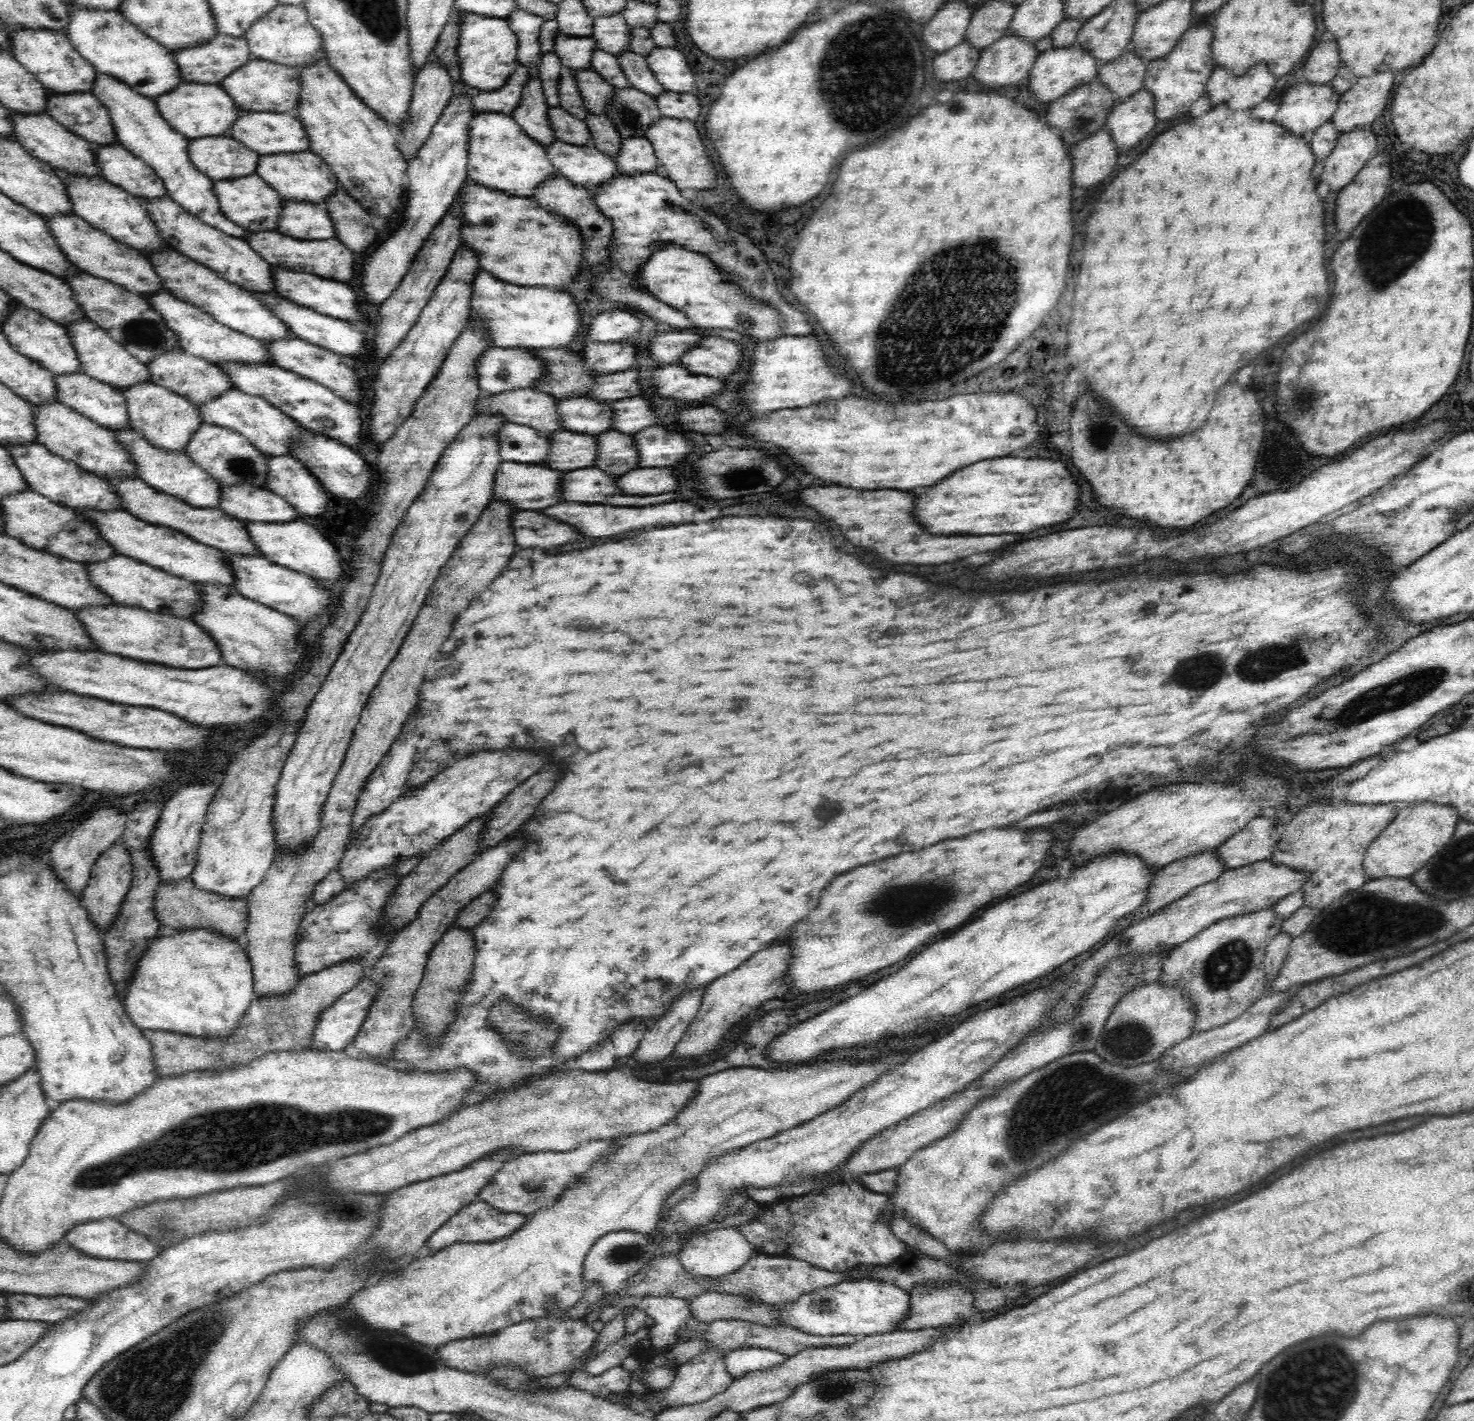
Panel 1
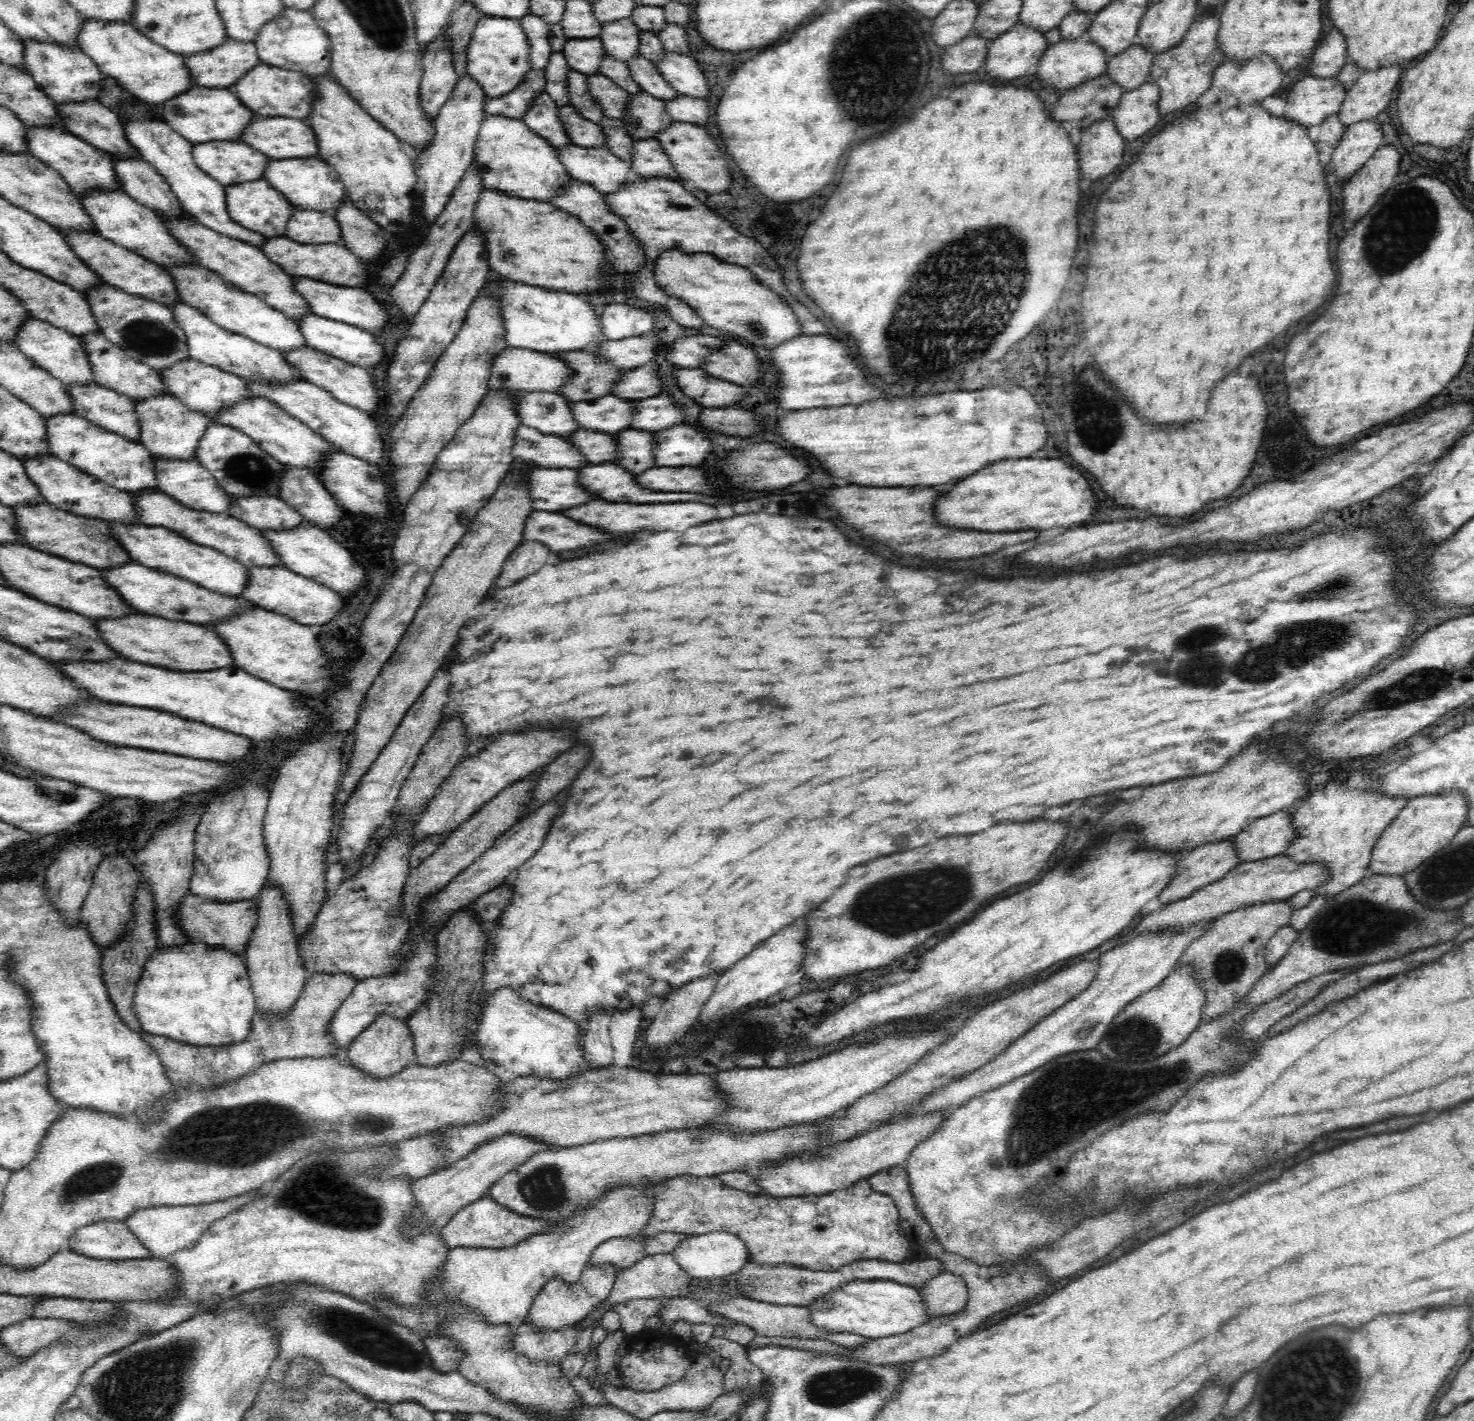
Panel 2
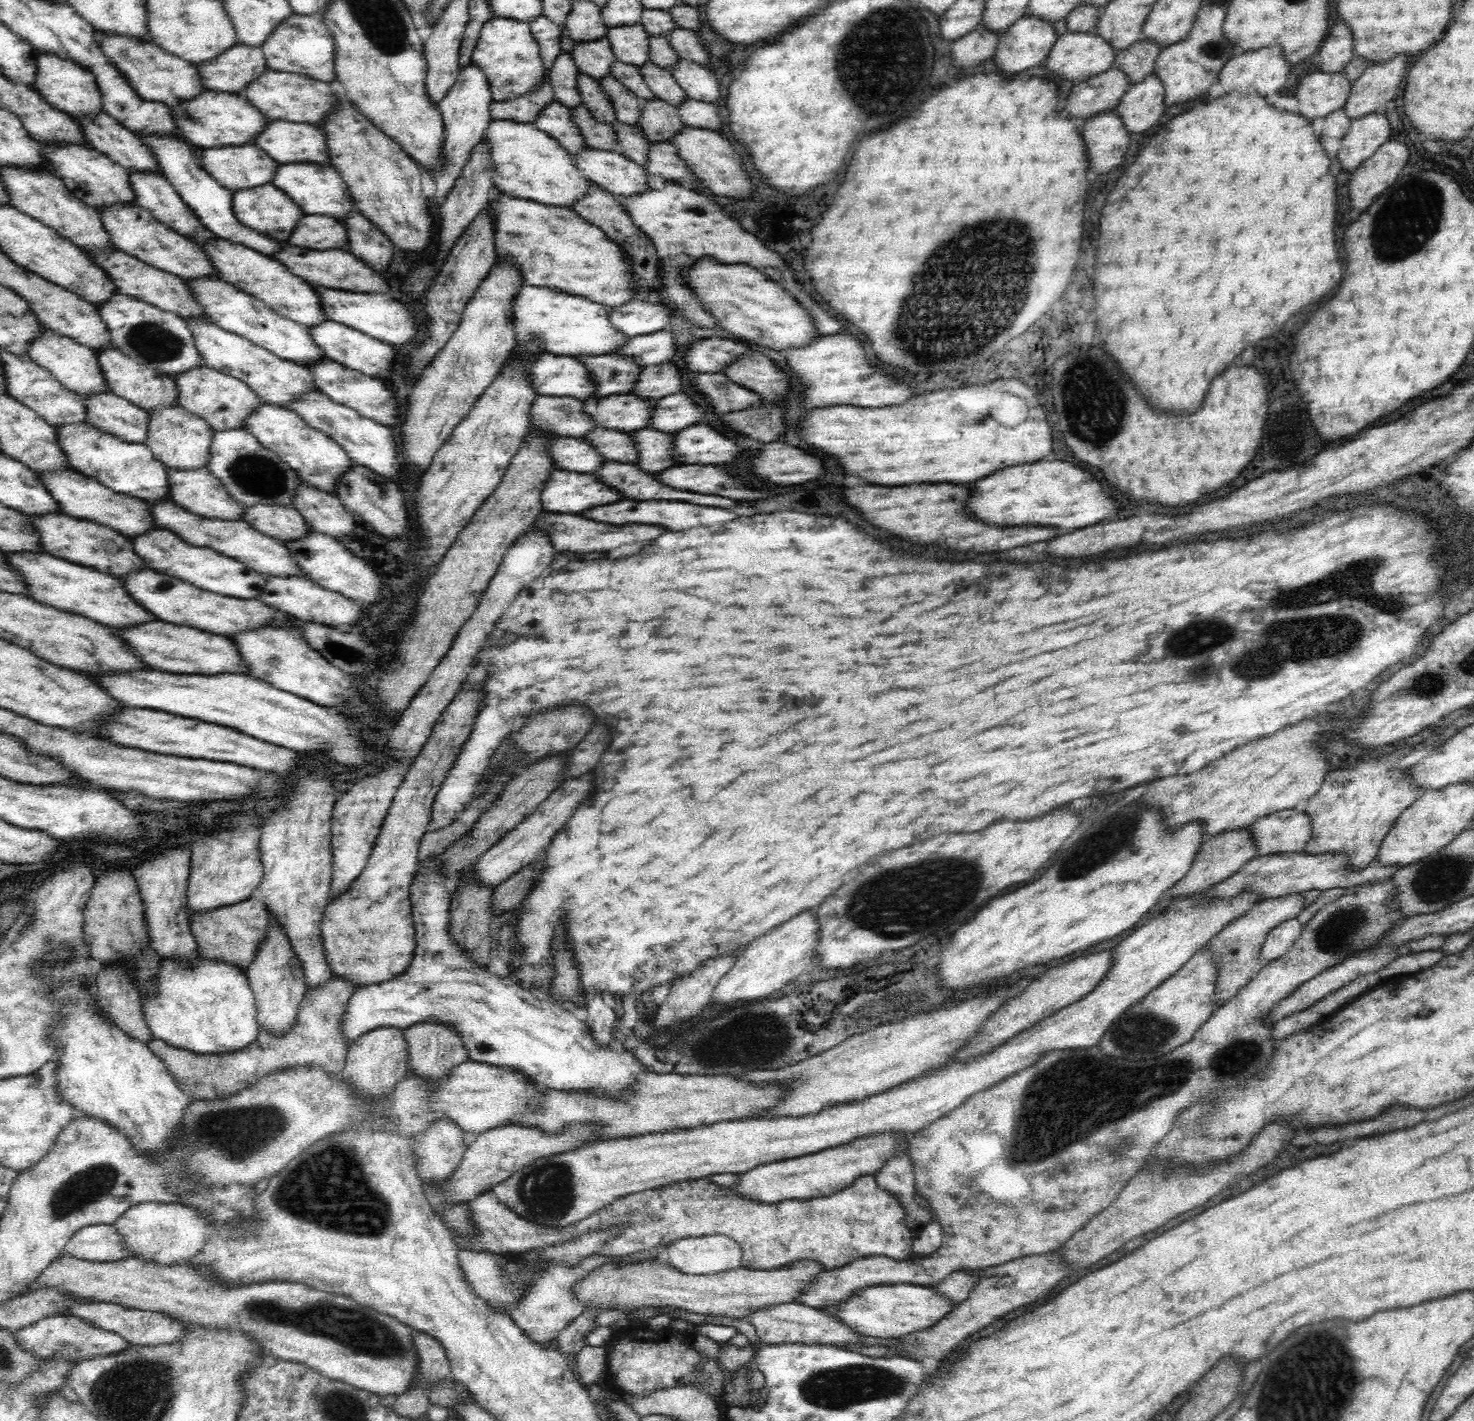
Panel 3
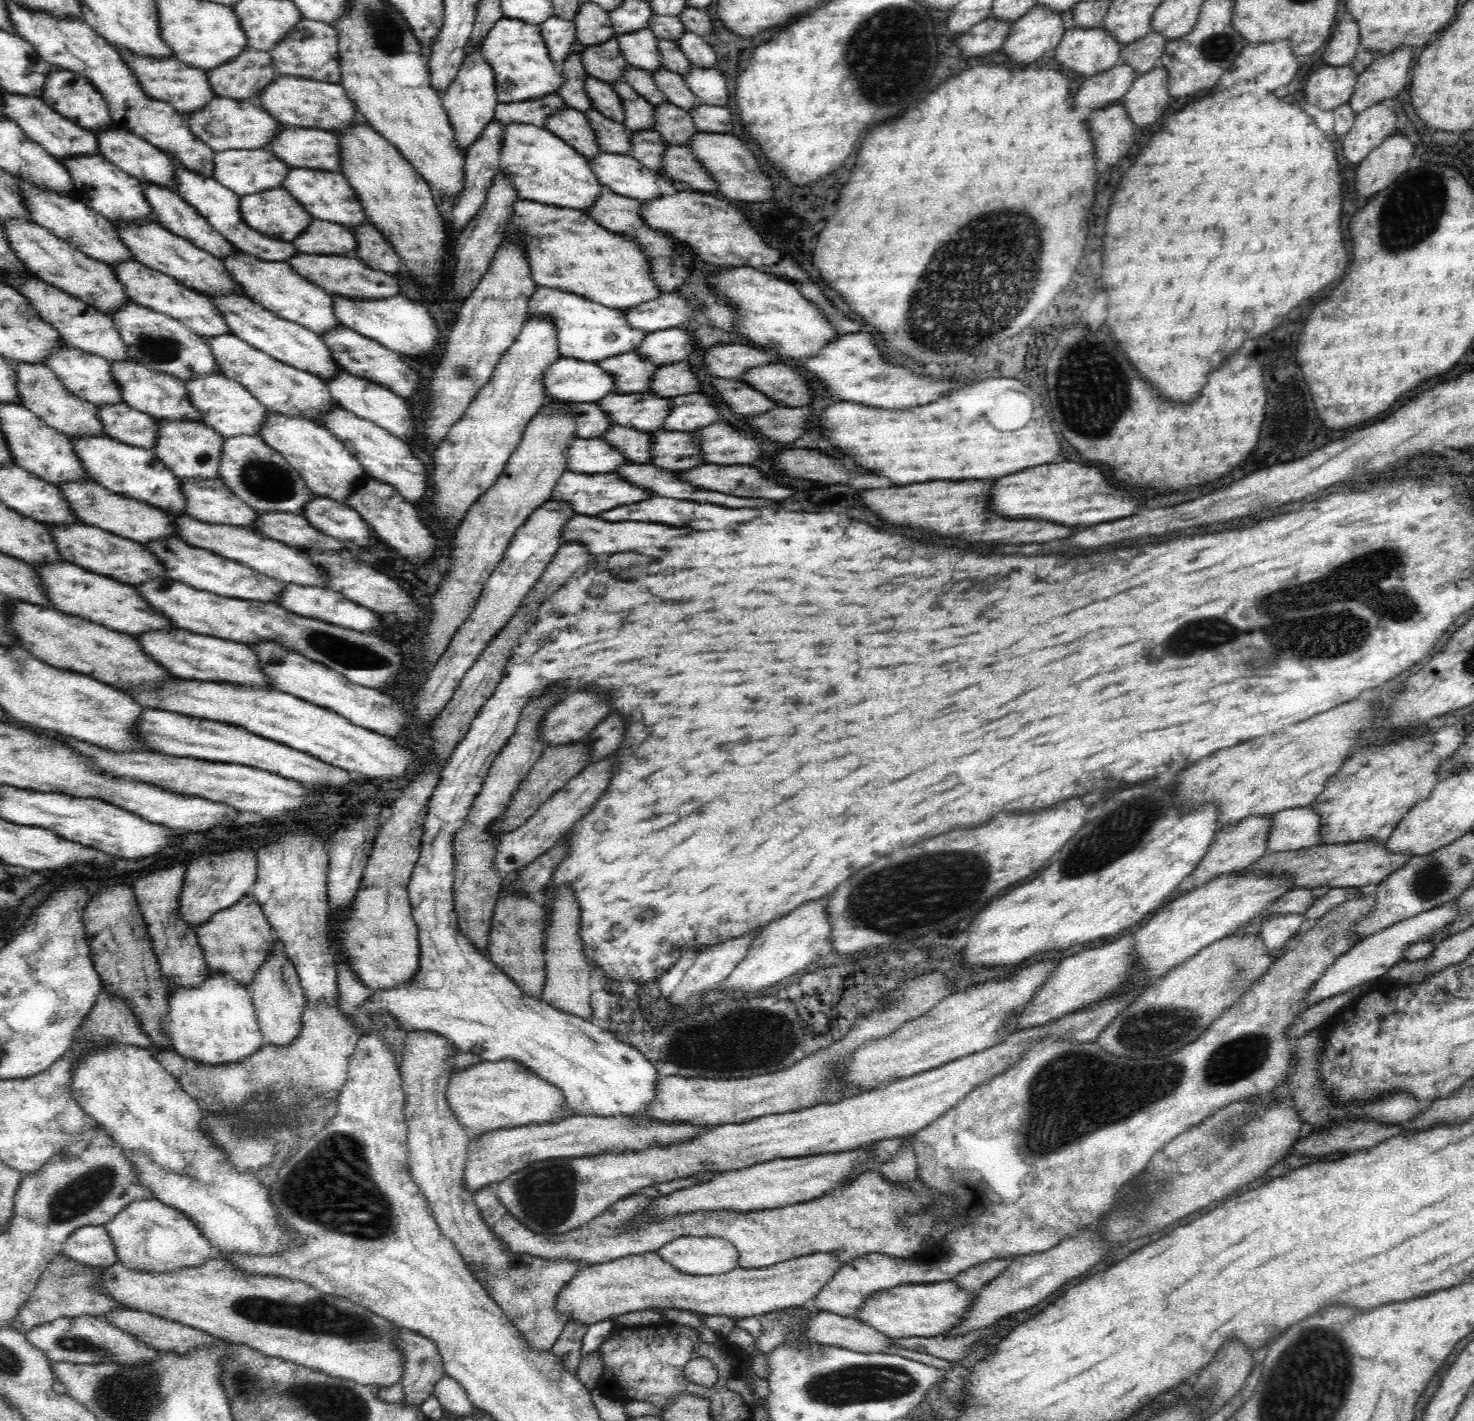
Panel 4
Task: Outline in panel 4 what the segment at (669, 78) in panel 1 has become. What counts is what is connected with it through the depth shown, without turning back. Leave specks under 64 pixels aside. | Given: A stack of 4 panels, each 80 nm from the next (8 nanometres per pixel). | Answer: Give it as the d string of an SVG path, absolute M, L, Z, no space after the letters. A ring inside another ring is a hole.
M692 65L684 79L700 103L729 108L730 92L726 87L726 77L719 68L700 68Z

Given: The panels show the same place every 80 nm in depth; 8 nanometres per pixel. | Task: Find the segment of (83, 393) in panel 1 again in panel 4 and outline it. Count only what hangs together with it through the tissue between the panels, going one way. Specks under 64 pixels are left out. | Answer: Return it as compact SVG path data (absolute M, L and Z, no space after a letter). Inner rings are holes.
M124 403L97 407L98 419L108 437L153 451L159 424L154 417Z

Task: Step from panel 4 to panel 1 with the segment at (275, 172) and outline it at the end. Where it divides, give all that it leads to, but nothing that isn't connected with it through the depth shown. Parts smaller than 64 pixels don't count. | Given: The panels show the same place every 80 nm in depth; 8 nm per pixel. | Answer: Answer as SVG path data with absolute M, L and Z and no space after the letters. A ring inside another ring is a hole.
M232 136L197 137L189 142L191 164L213 182L255 174L260 155Z

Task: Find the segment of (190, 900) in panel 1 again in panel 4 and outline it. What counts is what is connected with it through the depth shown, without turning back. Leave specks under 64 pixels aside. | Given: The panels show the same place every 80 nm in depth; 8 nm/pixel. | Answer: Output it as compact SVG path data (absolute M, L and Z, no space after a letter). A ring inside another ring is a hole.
M252 893L242 896L241 900L230 908L214 913L195 933L207 968L238 980L238 983L249 990L258 968L270 958L270 952L273 952L277 942L273 929Z

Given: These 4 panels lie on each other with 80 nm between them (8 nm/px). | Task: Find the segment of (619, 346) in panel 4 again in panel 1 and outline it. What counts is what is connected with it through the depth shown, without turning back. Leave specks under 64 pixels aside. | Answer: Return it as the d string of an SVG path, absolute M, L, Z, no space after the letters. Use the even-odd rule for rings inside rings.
M484 270L475 274L469 309L467 326L478 326L487 335L487 342L498 348L555 349L588 336L572 294L551 287L509 284Z

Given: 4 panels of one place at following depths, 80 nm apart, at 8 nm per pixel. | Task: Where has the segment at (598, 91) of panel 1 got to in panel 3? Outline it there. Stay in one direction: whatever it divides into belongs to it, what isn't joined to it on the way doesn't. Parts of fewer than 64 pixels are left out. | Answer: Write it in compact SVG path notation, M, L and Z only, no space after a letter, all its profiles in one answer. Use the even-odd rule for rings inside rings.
M612 76L603 78L599 83L612 101L617 120L626 125L638 125L642 100Z

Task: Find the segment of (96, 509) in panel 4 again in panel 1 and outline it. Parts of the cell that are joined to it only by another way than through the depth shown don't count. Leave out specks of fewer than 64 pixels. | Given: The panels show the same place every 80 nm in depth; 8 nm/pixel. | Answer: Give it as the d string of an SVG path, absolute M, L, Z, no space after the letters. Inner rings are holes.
M40 443L32 445L7 446L6 449L14 458L23 479L32 491L45 496L59 505L65 505L76 511L82 509L116 510L122 508L121 499L103 479L86 472L74 461L64 460L61 456L50 452Z

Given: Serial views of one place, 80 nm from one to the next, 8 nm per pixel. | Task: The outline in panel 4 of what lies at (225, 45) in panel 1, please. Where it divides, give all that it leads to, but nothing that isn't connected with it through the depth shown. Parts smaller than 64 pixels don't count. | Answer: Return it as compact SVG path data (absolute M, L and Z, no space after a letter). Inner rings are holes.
M250 46L227 63L206 71L207 82L218 97L257 102L263 90L281 76L268 51L256 51Z

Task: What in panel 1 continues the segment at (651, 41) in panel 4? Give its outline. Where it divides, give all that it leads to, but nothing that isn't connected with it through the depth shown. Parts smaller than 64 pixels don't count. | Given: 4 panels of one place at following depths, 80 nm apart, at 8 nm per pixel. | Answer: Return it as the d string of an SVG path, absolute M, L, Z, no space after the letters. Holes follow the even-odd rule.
M621 14L594 19L592 37L598 49L617 57L624 51L630 51L629 40L632 28L626 24Z

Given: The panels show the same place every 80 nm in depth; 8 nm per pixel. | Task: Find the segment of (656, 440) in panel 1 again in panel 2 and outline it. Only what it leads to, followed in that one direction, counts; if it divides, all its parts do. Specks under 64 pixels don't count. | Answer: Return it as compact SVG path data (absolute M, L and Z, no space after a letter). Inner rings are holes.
M686 423L682 426L674 426L670 430L654 433L655 436L655 464L658 466L678 467L678 466L700 466L704 464L709 456L714 453L713 442L705 436L706 431L701 428L691 426Z

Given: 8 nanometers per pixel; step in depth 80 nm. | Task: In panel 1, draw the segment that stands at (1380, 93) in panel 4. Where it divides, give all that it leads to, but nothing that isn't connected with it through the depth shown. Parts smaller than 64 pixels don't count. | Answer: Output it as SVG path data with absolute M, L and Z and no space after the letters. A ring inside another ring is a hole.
M1388 71L1361 77L1352 88L1341 94L1338 108L1331 117L1340 134L1356 127L1370 126L1382 115L1394 88L1394 75Z

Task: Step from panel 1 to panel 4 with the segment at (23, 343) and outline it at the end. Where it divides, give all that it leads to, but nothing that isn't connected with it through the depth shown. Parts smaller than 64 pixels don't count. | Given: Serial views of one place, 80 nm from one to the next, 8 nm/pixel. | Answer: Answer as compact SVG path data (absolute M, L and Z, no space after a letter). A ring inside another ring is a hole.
M62 342L62 348L58 347L46 360L45 365L58 377L58 380L76 396L94 406L124 403L121 390L115 382L110 364L101 356L92 355Z

